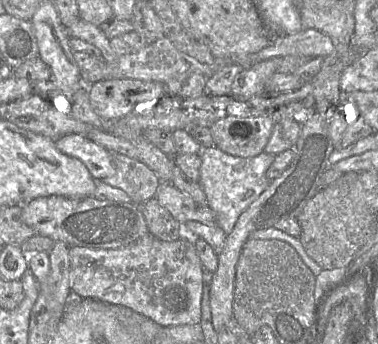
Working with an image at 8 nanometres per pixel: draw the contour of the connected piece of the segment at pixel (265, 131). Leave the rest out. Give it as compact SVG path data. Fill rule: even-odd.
M270 115L227 116L210 127L214 145L221 151L243 158L264 152L272 128L278 121Z

